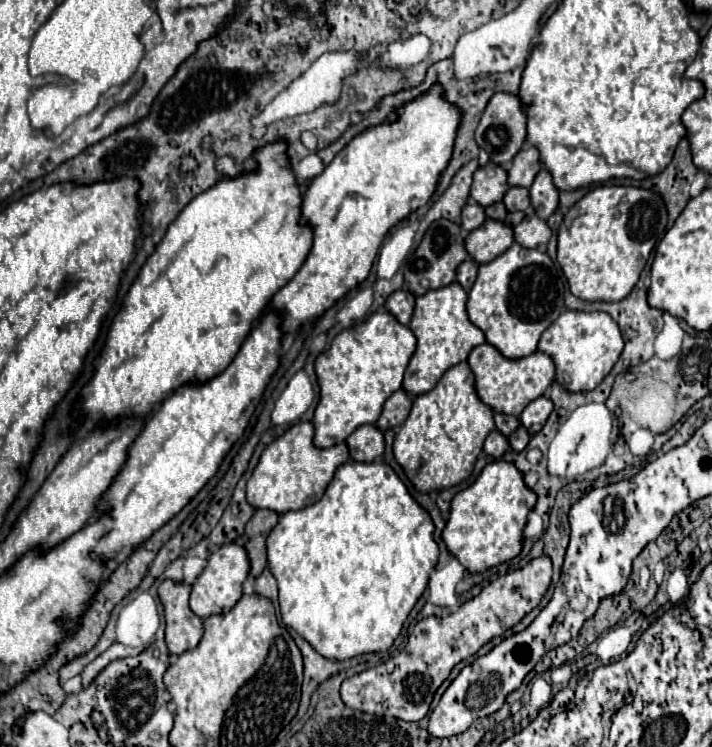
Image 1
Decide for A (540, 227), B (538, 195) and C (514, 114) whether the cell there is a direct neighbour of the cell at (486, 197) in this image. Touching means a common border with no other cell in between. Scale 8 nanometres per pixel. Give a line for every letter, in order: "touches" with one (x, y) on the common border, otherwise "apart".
A: apart
B: apart
C: touches (497, 164)

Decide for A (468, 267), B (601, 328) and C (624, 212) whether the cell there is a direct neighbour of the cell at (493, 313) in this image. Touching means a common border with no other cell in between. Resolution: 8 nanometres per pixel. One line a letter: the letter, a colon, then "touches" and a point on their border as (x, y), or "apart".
A: touches (474, 279)
B: touches (547, 327)
C: touches (562, 274)

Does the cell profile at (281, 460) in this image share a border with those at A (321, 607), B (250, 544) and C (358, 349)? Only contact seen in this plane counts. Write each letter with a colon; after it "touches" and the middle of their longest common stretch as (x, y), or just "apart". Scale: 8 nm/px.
A: touches (321, 496)
B: touches (268, 509)
C: touches (320, 447)

